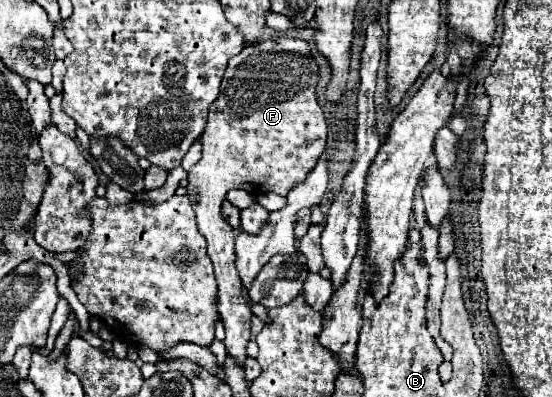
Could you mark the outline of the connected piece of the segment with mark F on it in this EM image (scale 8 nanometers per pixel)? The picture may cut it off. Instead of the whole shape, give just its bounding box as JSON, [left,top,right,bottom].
[187,36,327,366]

